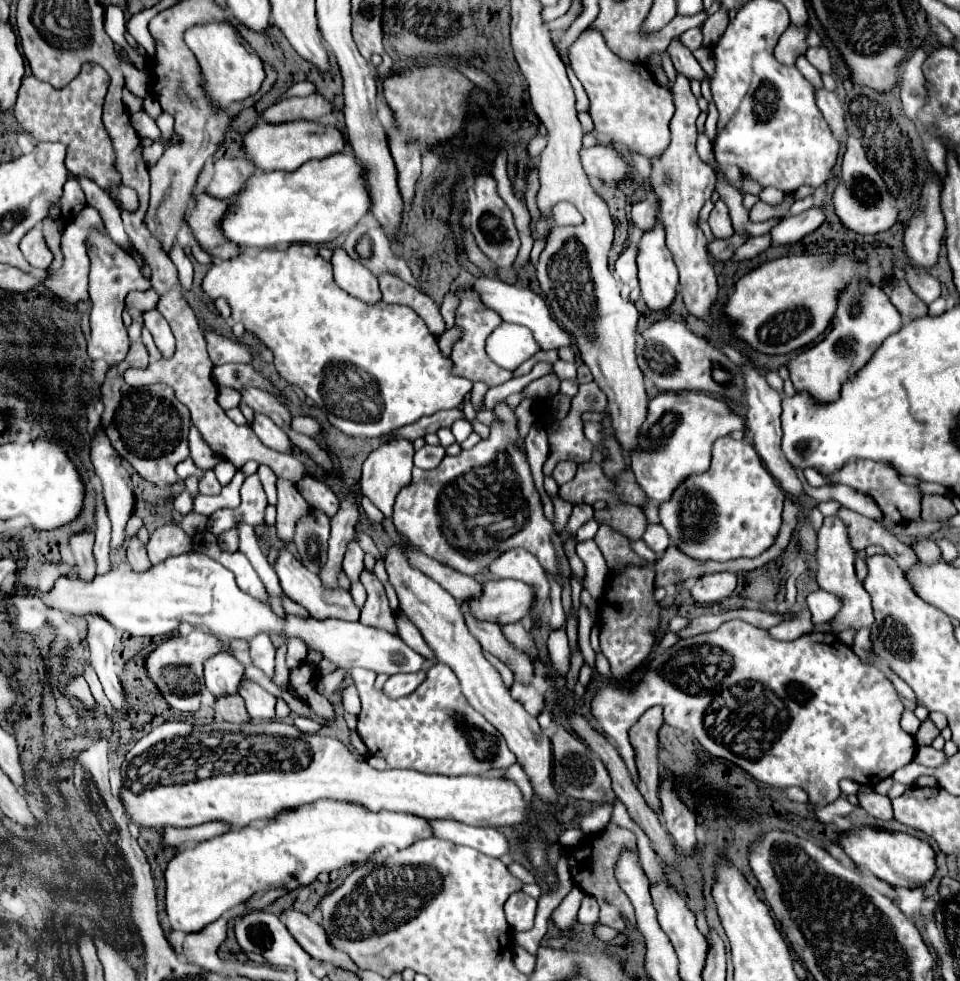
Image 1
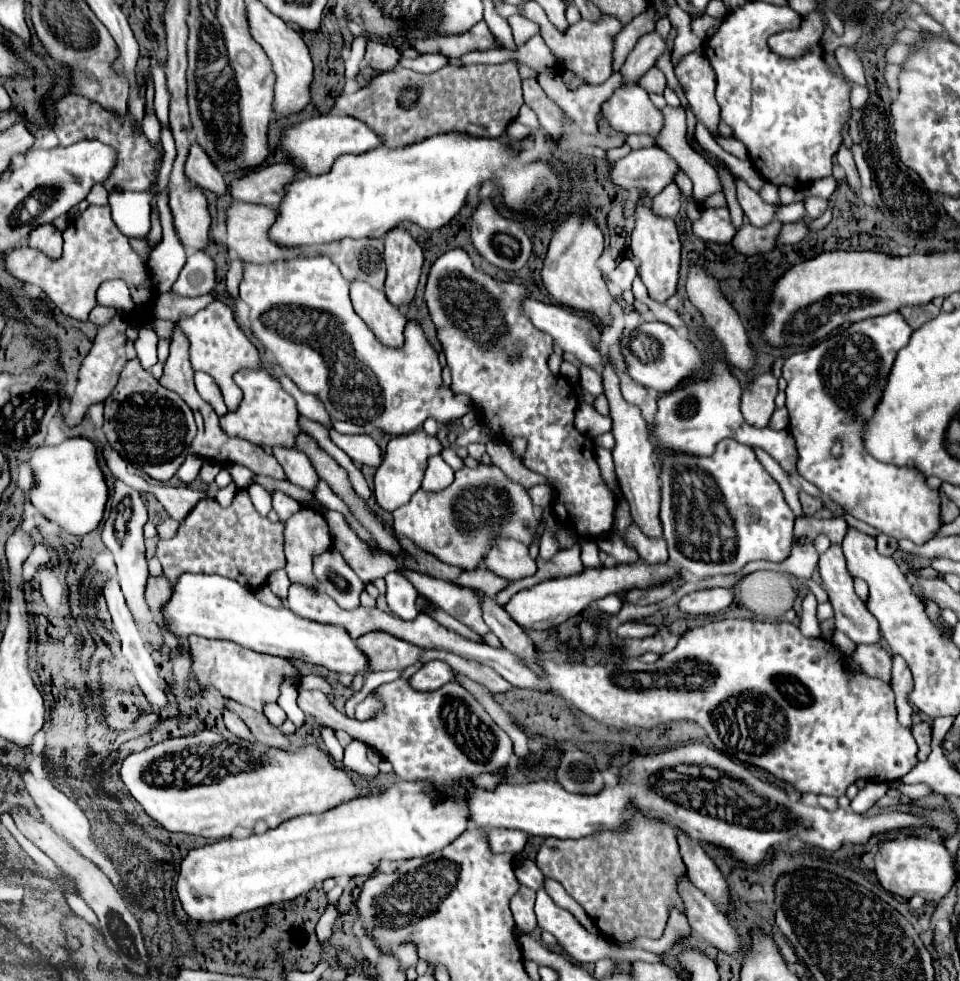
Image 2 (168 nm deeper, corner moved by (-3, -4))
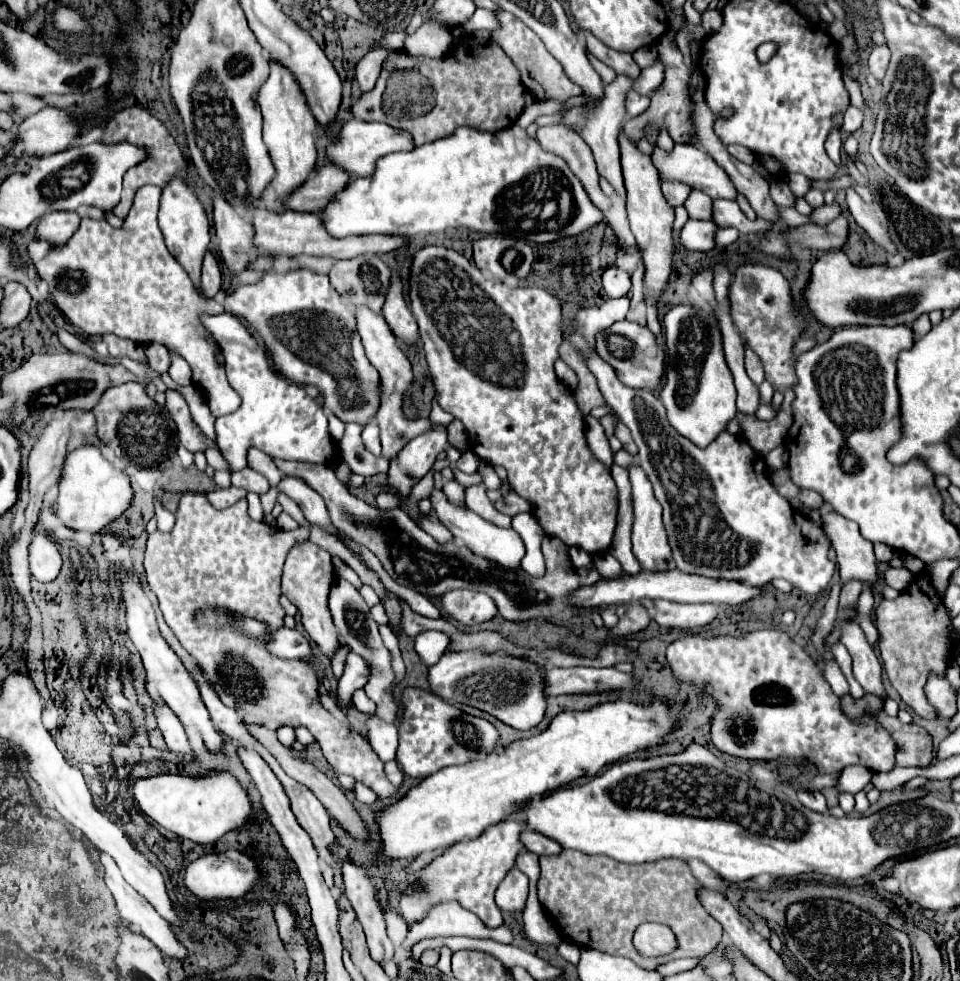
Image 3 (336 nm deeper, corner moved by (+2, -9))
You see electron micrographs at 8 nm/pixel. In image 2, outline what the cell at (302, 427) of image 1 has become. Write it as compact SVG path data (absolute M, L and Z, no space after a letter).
M334 429L328 431L330 439L356 463L368 465L368 467L378 467L380 465L380 447L370 435L342 435Z

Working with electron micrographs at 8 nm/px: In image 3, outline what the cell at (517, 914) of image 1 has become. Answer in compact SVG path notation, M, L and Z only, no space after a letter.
M515 866L495 890L495 902L505 912L521 912L529 894L529 878Z

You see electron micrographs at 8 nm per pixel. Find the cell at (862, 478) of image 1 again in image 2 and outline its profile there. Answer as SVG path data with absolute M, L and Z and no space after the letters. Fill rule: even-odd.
M888 313L884 317L864 319L860 323L852 323L848 329L838 333L832 339L824 339L822 343L794 353L784 361L784 379L788 381L786 387L786 407L790 411L790 433L796 439L798 449L798 473L814 483L826 497L830 497L834 503L848 509L848 513L878 531L894 537L894 539L910 539L918 545L930 541L934 537L934 531L940 527L940 497L938 491L932 491L926 485L924 475L920 475L916 469L904 469L888 463L880 463L874 457L870 457L860 439L860 427L866 417L872 415L874 407L880 401L882 389L886 385L886 377L890 373L890 367L896 359L898 349L902 349L912 335L912 329L900 317L900 313ZM834 439L842 439L844 453L842 457L834 459L830 455L830 449L834 445Z

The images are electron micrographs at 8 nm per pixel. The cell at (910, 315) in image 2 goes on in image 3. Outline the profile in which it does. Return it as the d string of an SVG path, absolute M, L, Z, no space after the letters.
M927 314L919 316L919 318L915 320L915 324L913 324L913 330L915 330L915 336L917 336L917 338L925 336L925 334L931 330L931 322L929 322L929 316L927 316Z

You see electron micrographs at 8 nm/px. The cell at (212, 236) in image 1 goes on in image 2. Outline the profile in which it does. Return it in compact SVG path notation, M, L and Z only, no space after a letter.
M234 201L226 209L226 229L228 229L226 251L234 251L238 255L238 259L244 263L272 263L272 261L284 259L288 249L274 245L266 235L270 225L274 223L274 219L276 219L276 209L268 209L264 205Z

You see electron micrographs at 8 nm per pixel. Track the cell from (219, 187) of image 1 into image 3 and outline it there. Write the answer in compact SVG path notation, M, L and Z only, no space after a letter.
M335 164L315 168L307 182L291 194L287 208L297 212L321 212L327 208L327 202L331 202L335 194L347 186L347 182L351 182L351 174Z

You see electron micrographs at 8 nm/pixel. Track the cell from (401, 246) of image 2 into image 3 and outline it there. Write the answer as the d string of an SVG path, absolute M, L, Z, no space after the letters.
M393 274L391 278L391 288L387 292L387 300L383 306L383 318L387 320L393 336L397 340L403 340L405 344L417 344L419 332L417 332L417 322L403 298L403 290L401 290L401 280L397 274Z

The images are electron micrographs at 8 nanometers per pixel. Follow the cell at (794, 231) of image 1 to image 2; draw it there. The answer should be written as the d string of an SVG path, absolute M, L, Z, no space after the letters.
M810 197L810 199L806 199L804 205L806 205L806 209L808 209L808 217L810 217L810 219L818 219L818 217L826 211L828 201L818 199L818 197Z

